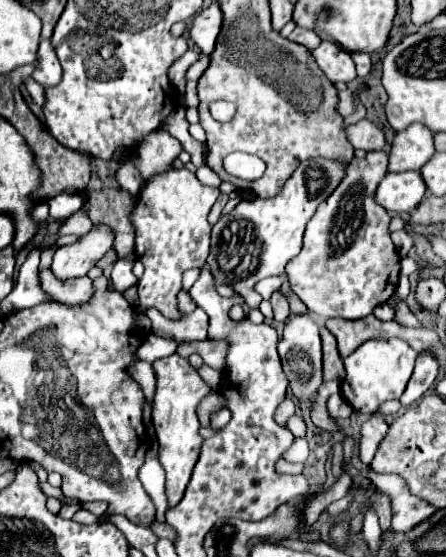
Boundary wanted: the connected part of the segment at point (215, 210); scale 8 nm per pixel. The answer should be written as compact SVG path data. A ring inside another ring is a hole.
M220 195L220 197L218 197L218 201L214 203L214 207L210 210L210 213L208 214L208 221L212 226L217 223L220 215L222 215L222 209L224 209L226 201L228 201L228 195Z

